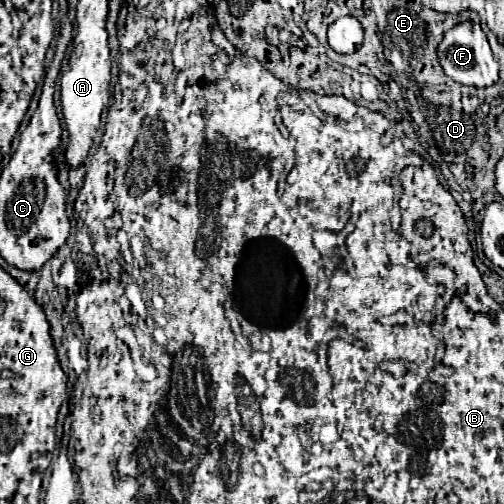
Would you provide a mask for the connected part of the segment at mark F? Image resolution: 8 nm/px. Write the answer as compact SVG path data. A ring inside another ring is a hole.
M462 22L462 24L454 26L452 30L448 30L438 46L438 60L444 68L444 72L460 84L486 88L486 86L492 86L498 82L498 60L494 58L480 24Z

